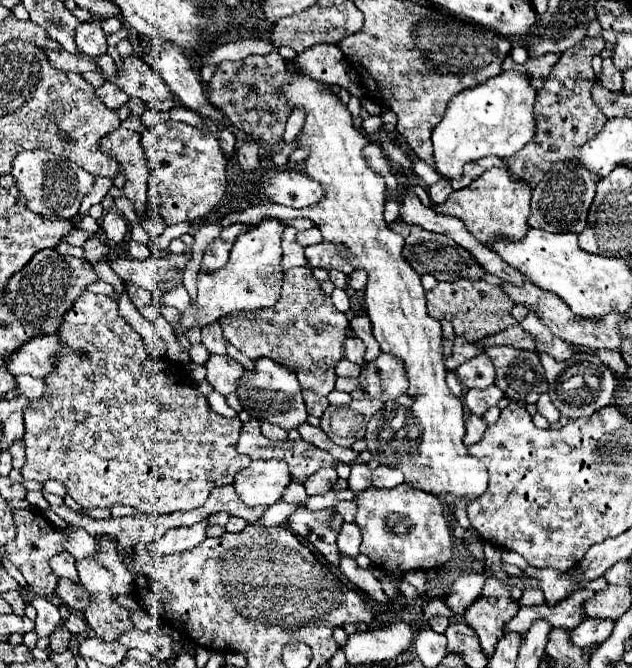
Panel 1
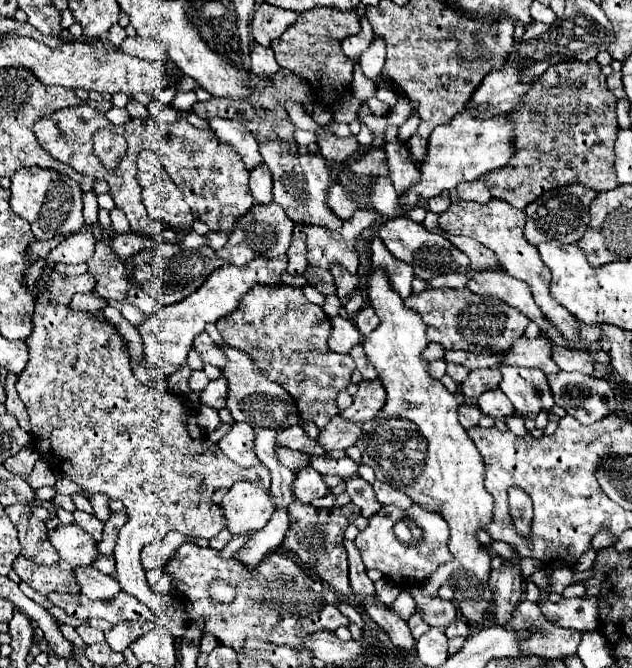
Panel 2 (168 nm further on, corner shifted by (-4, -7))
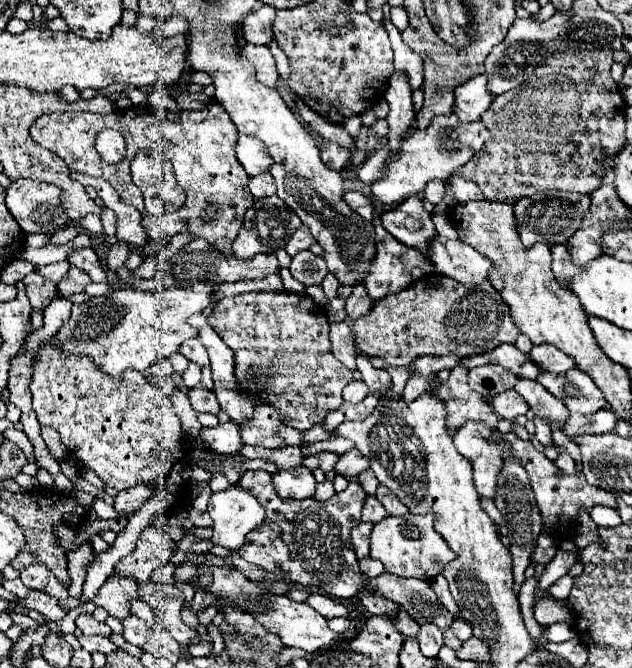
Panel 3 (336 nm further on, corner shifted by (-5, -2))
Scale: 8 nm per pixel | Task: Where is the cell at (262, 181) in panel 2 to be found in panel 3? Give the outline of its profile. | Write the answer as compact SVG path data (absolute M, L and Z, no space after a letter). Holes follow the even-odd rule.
M270 172L252 176L248 188L250 188L250 192L252 192L254 198L264 198L264 196L272 196L272 194L276 194L276 184L274 184L274 178L272 178Z

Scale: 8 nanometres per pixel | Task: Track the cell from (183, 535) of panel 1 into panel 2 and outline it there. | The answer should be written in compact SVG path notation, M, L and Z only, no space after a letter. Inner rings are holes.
M171 531L163 539L157 539L157 541L149 543L141 551L141 565L143 565L143 569L151 571L151 569L159 569L161 565L169 563L173 553L187 541L189 541L189 537L185 537L183 533Z

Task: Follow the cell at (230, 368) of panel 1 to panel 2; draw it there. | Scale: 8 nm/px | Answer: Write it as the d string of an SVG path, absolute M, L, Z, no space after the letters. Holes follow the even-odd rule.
M223 377L209 381L209 385L201 391L201 403L213 407L215 411L221 411L225 407L225 397L227 397L227 381Z

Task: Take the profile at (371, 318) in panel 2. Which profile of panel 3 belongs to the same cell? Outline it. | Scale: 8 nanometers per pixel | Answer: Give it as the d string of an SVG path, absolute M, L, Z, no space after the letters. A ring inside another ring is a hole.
M374 218L372 224L376 232L376 256L370 262L370 272L364 278L364 286L370 300L380 302L380 298L396 294L412 284L410 270L414 266L422 266L422 258L416 250L400 246L400 242L396 242L396 238L382 228L380 218Z

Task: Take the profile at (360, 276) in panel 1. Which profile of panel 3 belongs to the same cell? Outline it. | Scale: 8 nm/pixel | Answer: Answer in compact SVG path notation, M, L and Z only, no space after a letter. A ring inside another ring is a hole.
M356 284L352 294L346 298L346 312L352 320L368 314L372 308L372 302L368 302L368 294L364 294L364 286Z

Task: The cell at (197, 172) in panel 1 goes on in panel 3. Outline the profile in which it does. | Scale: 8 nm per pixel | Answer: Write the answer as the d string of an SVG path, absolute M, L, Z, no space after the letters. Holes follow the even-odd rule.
M140 150L130 168L132 180L140 188L148 212L176 212L184 206L186 194L176 182L168 160L160 158L152 150Z

